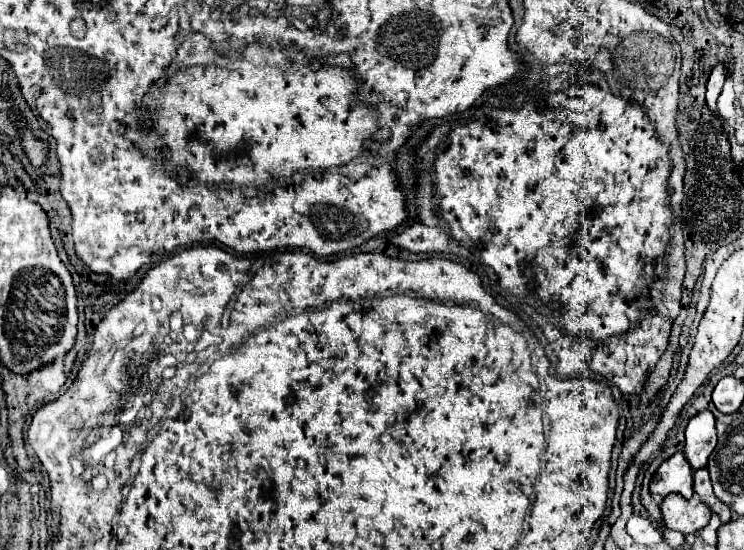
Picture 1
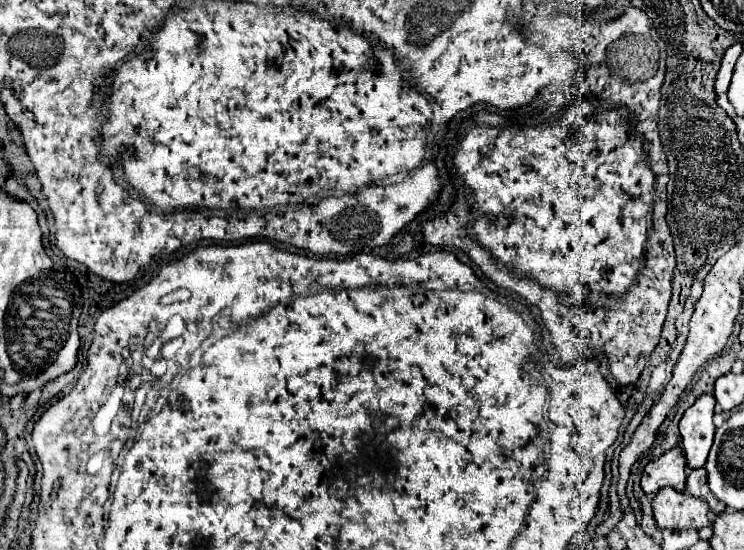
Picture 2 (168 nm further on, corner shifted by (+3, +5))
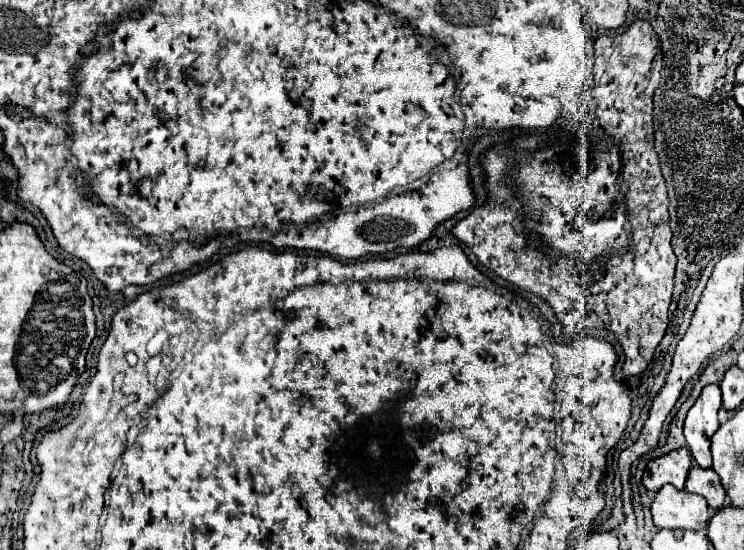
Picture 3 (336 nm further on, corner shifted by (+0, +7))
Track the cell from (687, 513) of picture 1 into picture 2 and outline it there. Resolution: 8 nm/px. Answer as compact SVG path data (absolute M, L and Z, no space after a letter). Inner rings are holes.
M664 487L652 501L654 519L660 529L702 529L708 527L708 505L694 495L678 493L672 487Z

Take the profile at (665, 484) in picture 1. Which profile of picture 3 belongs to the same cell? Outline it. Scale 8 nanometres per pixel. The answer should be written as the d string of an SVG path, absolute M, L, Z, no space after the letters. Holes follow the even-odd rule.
M687 447L669 451L647 463L643 473L643 485L649 491L659 491L663 485L671 483L677 489L685 489L685 479L691 469L691 455Z

